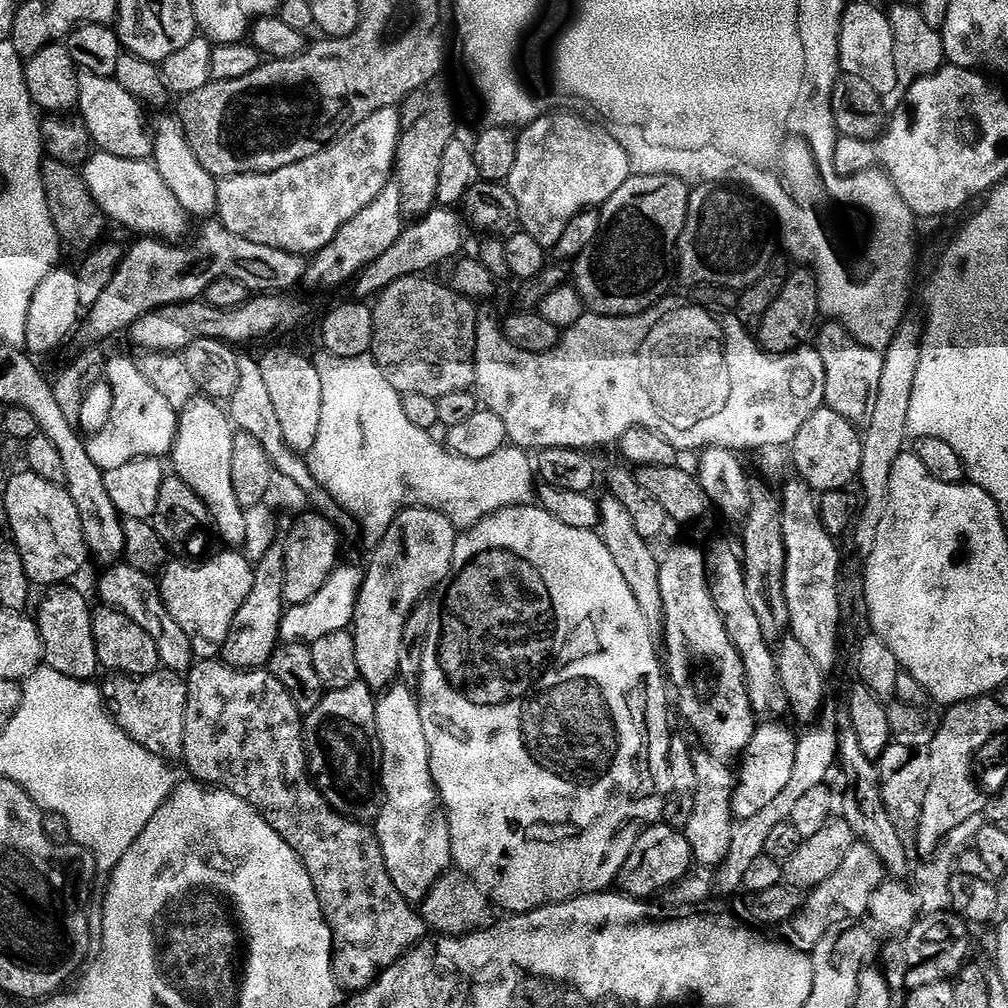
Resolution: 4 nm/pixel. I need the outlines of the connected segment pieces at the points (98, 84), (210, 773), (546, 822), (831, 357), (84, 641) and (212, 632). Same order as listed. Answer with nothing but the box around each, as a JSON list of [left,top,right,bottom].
[[78,71,154,160],[182,659,426,994],[418,503,672,914],[814,322,883,425],[35,586,100,681],[158,550,254,646]]

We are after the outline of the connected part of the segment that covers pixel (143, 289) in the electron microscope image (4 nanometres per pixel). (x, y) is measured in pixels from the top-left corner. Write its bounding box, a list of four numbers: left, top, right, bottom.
[86,222,306,336]

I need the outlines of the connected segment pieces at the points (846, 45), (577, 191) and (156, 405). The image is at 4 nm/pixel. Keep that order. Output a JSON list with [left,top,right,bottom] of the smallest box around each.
[[838,3,898,94],[506,110,633,250],[87,356,178,473]]

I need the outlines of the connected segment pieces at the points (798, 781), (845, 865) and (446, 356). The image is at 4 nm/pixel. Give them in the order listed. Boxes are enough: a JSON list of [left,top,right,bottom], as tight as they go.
[[715,714,840,896],[790,842,882,953],[370,276,478,400]]

